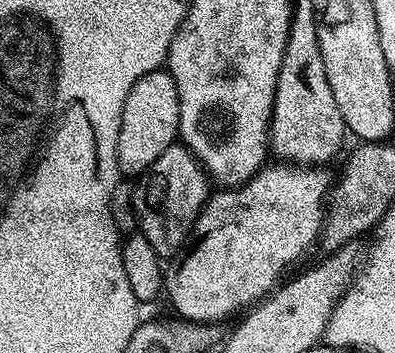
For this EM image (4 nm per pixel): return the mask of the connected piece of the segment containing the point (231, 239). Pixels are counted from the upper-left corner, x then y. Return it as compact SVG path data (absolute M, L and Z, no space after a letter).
M265 165L240 186L217 189L217 194L215 191L200 209L182 249L175 255L176 263L167 267L164 276L166 296L168 294L181 319L201 324L220 324L223 318L231 314L239 315L247 311L267 298L289 273L287 270L311 246L317 245L320 225L324 223L326 199L330 193L327 169L315 165L276 165Z

